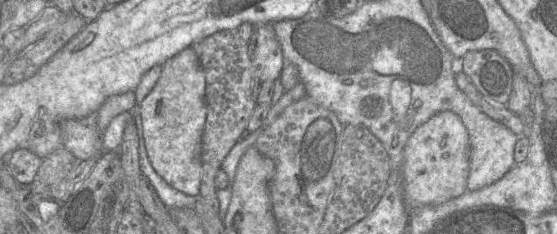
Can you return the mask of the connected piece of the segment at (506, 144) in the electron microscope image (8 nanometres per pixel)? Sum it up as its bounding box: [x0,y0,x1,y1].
[462,113,518,191]

